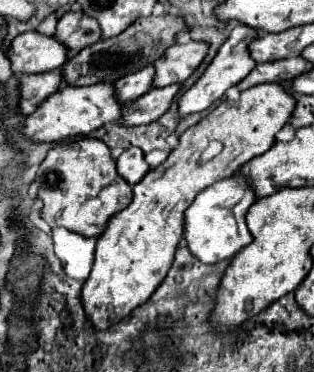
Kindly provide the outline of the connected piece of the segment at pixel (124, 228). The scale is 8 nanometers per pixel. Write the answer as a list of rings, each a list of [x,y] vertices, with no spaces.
[[[278,82],[252,86],[244,90],[236,102],[220,102],[196,126],[188,128],[166,162],[152,168],[134,186],[130,206],[114,214],[106,230],[100,234],[96,260],[82,290],[82,304],[92,326],[106,330],[128,318],[136,306],[144,304],[154,294],[166,278],[184,234],[184,210],[190,208],[198,192],[216,180],[228,178],[240,170],[244,162],[268,152],[274,144],[276,132],[290,120],[294,106],[294,96]]]

